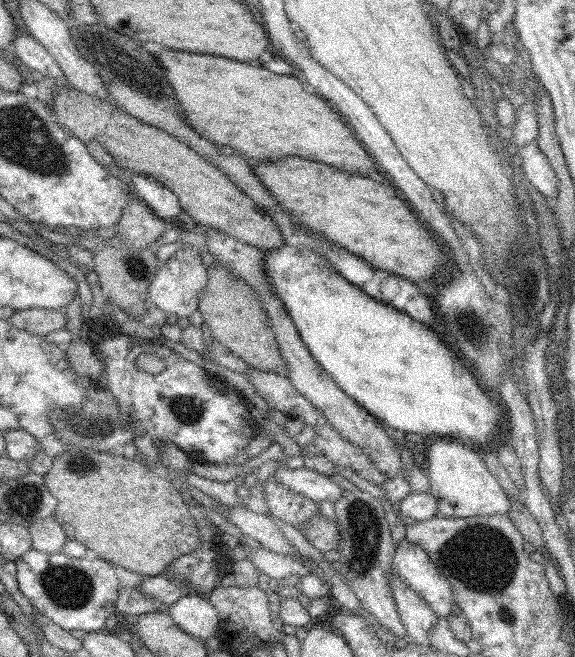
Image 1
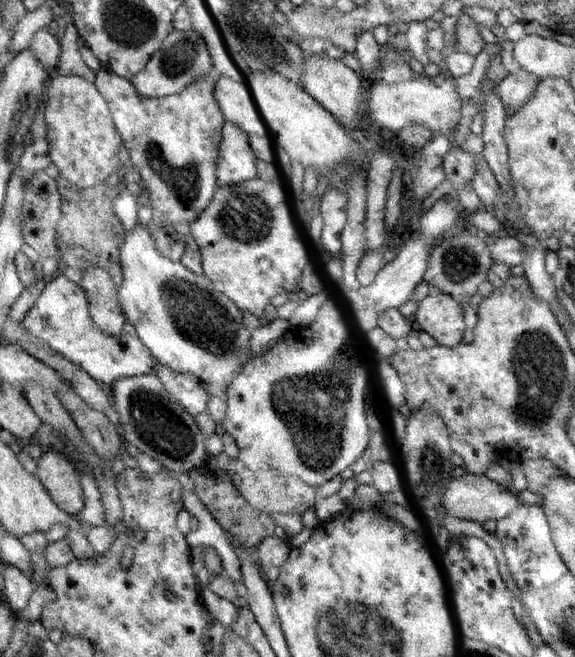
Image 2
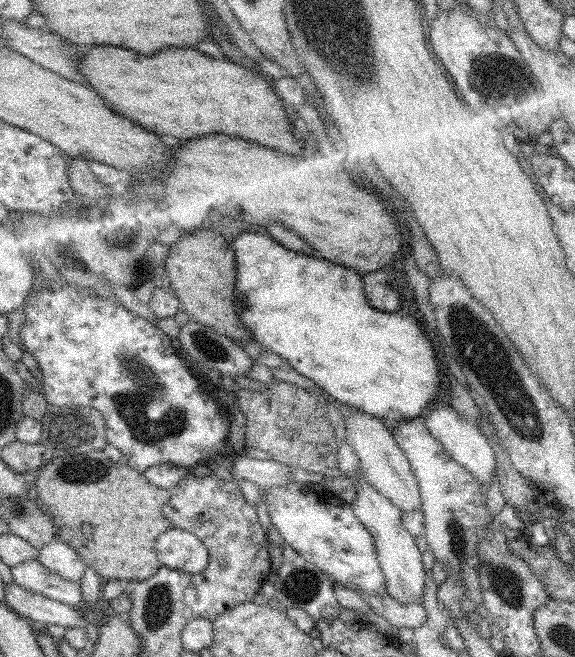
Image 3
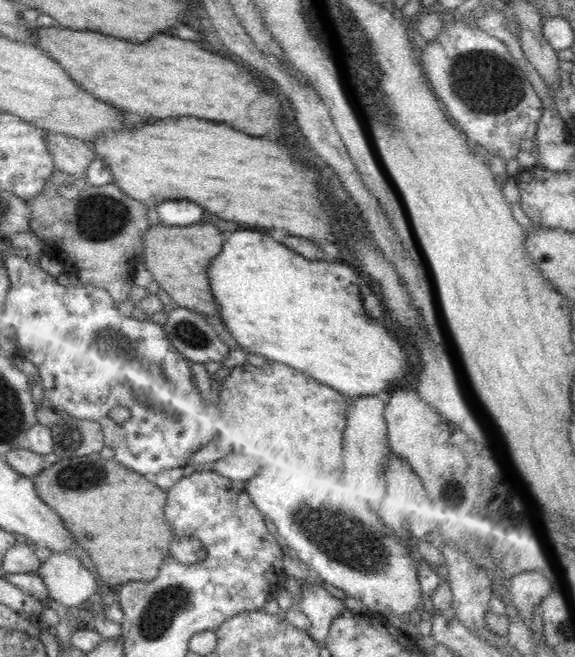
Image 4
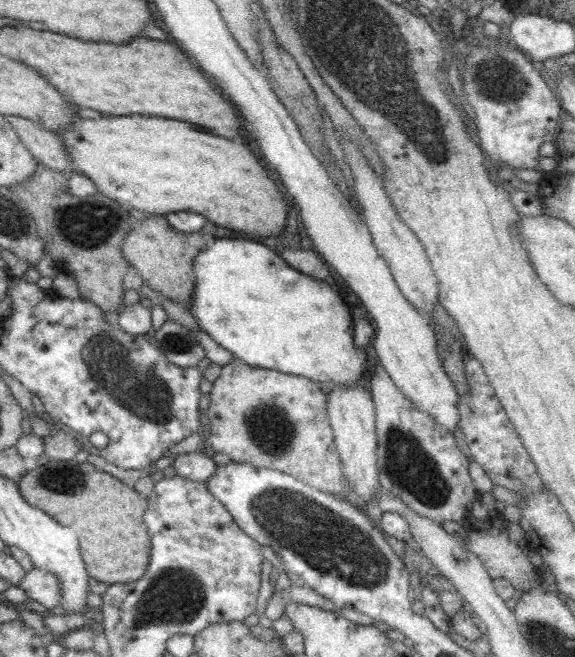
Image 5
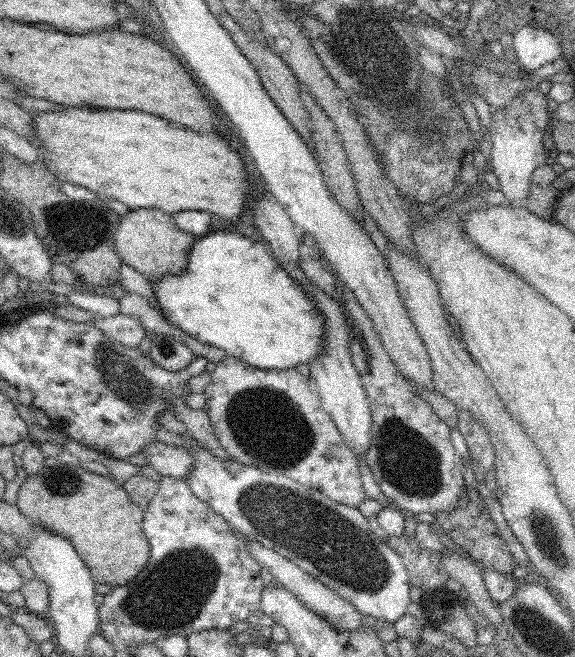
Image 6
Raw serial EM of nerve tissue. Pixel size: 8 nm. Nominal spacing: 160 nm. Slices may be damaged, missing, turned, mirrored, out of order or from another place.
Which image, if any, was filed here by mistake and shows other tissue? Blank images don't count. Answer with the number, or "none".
2

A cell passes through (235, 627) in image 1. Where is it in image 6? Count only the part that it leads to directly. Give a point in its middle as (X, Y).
(214, 650)

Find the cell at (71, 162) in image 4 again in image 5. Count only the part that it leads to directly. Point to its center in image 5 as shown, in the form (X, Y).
(44, 146)

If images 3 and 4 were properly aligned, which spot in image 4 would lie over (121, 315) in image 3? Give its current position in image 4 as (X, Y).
(116, 310)

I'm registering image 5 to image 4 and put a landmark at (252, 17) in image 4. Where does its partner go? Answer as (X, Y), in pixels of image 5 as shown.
(248, 25)

